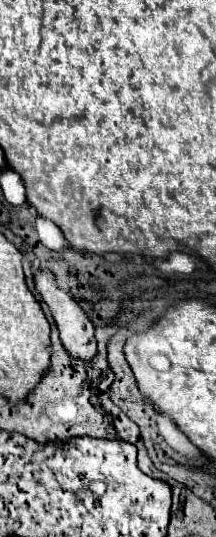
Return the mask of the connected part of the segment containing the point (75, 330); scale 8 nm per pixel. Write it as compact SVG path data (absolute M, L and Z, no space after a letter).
M35 270L35 288L53 314L65 350L73 358L91 360L97 352L93 324L79 302L75 302L57 286L55 274L51 270Z

